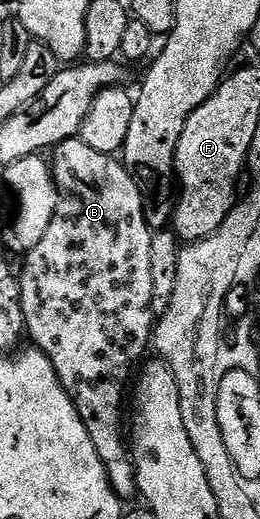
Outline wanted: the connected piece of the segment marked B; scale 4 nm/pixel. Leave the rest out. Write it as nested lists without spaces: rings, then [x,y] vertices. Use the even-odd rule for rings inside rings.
[[[80,137],[65,140],[61,145],[54,147],[53,153],[49,158],[51,164],[51,175],[55,182],[55,207],[52,212],[49,226],[45,228],[45,236],[41,236],[41,244],[37,248],[26,251],[23,262],[23,274],[18,275],[19,280],[19,299],[21,300],[21,312],[23,313],[23,324],[26,333],[31,334],[34,349],[40,350],[53,364],[65,392],[73,400],[73,404],[79,410],[81,420],[89,432],[89,440],[93,440],[93,448],[97,448],[97,456],[101,456],[101,464],[105,464],[107,478],[111,481],[113,492],[120,500],[135,498],[139,492],[139,485],[135,479],[135,463],[131,461],[131,452],[128,439],[123,439],[123,389],[132,381],[131,365],[134,362],[144,361],[143,353],[147,346],[153,342],[153,327],[157,322],[157,314],[151,311],[151,301],[155,298],[155,254],[151,251],[151,237],[153,231],[147,222],[147,211],[145,209],[145,199],[143,191],[127,167],[123,165],[118,157],[99,152],[91,148],[89,144],[82,141]]]

